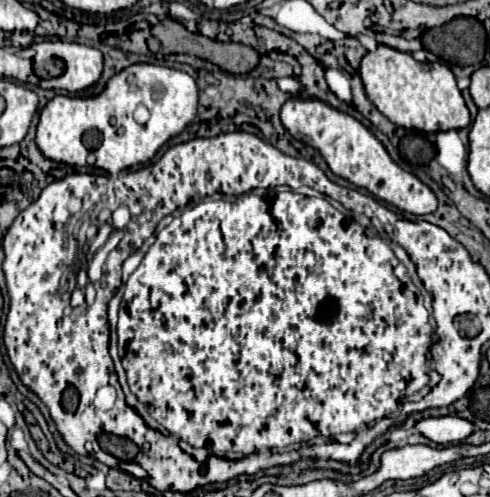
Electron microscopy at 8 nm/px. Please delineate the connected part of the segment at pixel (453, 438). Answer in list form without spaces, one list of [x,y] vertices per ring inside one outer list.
[[[445,415],[445,417],[427,417],[415,423],[417,431],[421,435],[425,435],[427,439],[441,443],[441,445],[449,445],[449,443],[459,443],[463,441],[467,435],[473,433],[473,425],[461,417],[453,417],[453,415]]]

